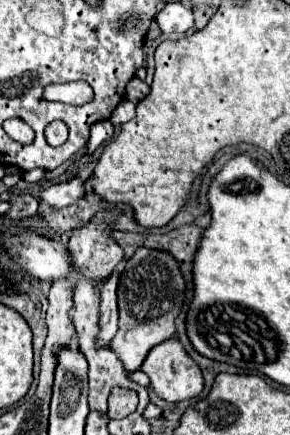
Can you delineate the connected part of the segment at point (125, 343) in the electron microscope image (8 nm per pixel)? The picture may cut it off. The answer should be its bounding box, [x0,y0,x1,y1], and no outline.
[110,247,186,373]

